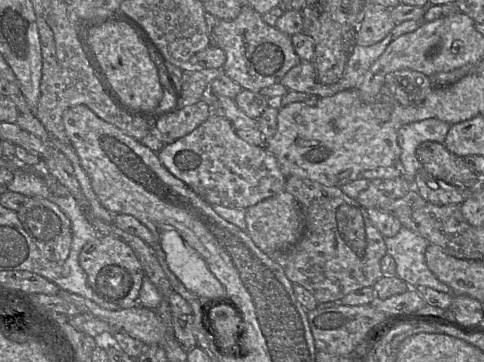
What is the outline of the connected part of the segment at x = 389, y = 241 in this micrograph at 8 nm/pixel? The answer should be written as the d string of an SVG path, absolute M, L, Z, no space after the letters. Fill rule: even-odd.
M402 226L395 236L385 238L385 244L387 254L391 255L396 263L396 276L406 282L410 288L428 287L452 295L451 288L439 281L426 264L425 252L429 245L426 239Z

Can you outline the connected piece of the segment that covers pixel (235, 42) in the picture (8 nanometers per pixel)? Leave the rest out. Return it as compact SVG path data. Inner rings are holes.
M242 2L240 14L234 20L219 20L214 27L216 46L220 47L226 54L226 62L222 71L243 89L252 92L260 92L264 88L279 83L285 74L302 60L296 53L290 35L280 31L275 26L267 24L260 13L251 5Z

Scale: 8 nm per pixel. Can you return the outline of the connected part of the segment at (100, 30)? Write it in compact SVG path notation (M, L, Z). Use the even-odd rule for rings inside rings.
M106 22L93 27L88 42L112 88L130 108L154 115L165 89L160 84L161 75L146 46L136 32L125 22Z

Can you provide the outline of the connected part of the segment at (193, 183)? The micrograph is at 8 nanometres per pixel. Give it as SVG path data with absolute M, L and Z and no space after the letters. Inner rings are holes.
M211 115L189 134L173 143L165 144L157 154L162 165L172 175L183 181L211 205L247 209L281 191L285 191L287 178L283 175L276 157L264 146L251 145L241 139L231 122L222 116Z

